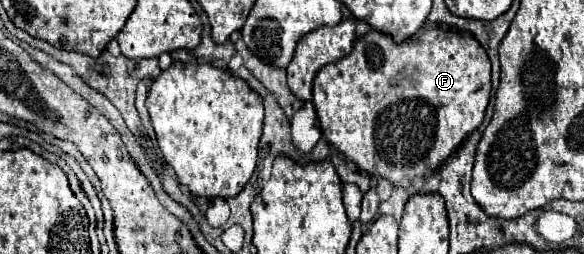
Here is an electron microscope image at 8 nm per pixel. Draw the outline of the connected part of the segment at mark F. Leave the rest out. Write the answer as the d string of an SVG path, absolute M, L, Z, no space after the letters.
M422 28L414 38L408 38L402 44L396 44L390 36L386 36L382 32L370 30L368 34L360 36L354 42L354 50L350 52L350 56L324 66L316 74L314 90L312 90L312 102L314 102L326 142L332 144L338 152L342 152L350 162L354 162L358 166L358 170L368 172L374 178L386 178L394 186L404 186L404 184L412 182L414 178L434 174L456 152L456 148L482 124L488 100L490 100L490 60L488 60L486 50L470 34L464 34L458 30L446 30L446 28Z

